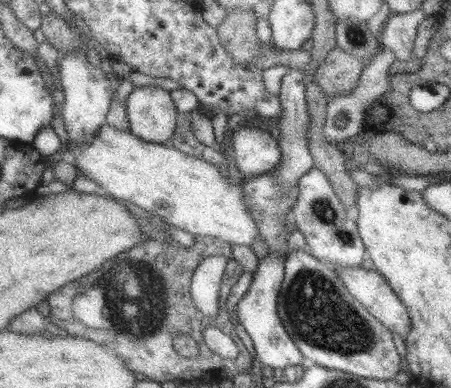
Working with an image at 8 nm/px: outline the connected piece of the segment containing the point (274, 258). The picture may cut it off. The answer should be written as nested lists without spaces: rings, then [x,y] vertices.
[[[269,250],[267,256],[257,265],[250,288],[237,304],[237,317],[253,341],[258,360],[267,367],[282,370],[291,365],[303,365],[306,358],[298,343],[283,325],[278,310],[280,291],[286,279],[287,258],[285,254]]]

